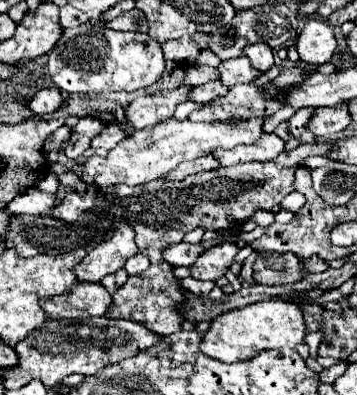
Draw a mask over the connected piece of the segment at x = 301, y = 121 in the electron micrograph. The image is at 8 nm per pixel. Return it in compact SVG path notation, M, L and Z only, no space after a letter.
M316 107L298 111L292 119L282 121L274 133L278 133L286 141L286 149L296 149L298 145L312 143L314 135L310 135L310 129L306 129L306 123L310 121L310 115L314 115Z

